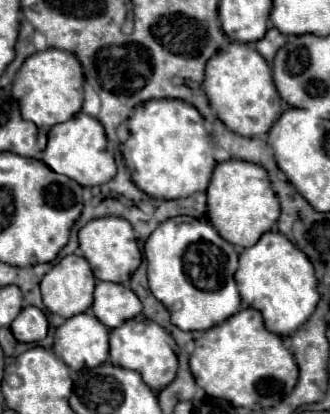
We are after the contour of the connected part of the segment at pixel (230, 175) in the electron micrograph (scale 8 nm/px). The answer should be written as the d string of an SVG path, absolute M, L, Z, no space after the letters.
M249 161L217 163L207 189L207 219L225 237L239 247L253 247L259 237L273 229L279 217L279 201L271 189L267 171Z

